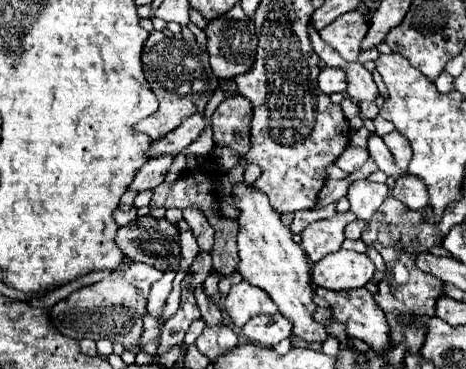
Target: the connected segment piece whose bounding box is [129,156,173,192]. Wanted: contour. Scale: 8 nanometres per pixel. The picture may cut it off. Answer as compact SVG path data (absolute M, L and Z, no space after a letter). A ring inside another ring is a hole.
M159 156L159 158L153 158L153 160L145 162L137 170L135 182L131 182L129 190L131 192L153 190L155 186L159 186L165 180L165 174L167 174L167 170L169 170L171 164L173 164L173 156Z

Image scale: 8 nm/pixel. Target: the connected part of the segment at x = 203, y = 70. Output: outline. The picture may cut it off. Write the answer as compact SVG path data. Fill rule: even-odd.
M153 32L149 36L149 40L145 42L145 48L143 48L143 70L145 70L147 82L151 84L153 94L159 100L159 110L153 116L149 116L147 120L141 120L135 126L137 132L147 134L149 138L161 138L161 136L169 134L171 130L175 130L181 124L183 118L187 118L191 114L197 114L197 112L203 112L205 106L207 106L207 102L209 102L209 98L219 88L219 78L215 78L215 74L213 74L213 70L209 66L209 54L203 52L199 48L199 44L185 44L179 38L163 34L163 32Z

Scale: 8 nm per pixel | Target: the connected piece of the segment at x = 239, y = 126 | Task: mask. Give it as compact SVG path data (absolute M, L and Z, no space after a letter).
M241 94L229 96L213 112L213 140L217 146L229 146L239 156L249 148L249 122L253 118L253 108Z

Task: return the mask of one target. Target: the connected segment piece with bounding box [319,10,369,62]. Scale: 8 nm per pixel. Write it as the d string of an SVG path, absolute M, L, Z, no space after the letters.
M353 10L353 12L339 16L337 20L333 20L319 34L347 62L355 62L359 52L361 52L359 46L361 46L361 40L365 38L367 30L369 30L367 18L361 12Z

